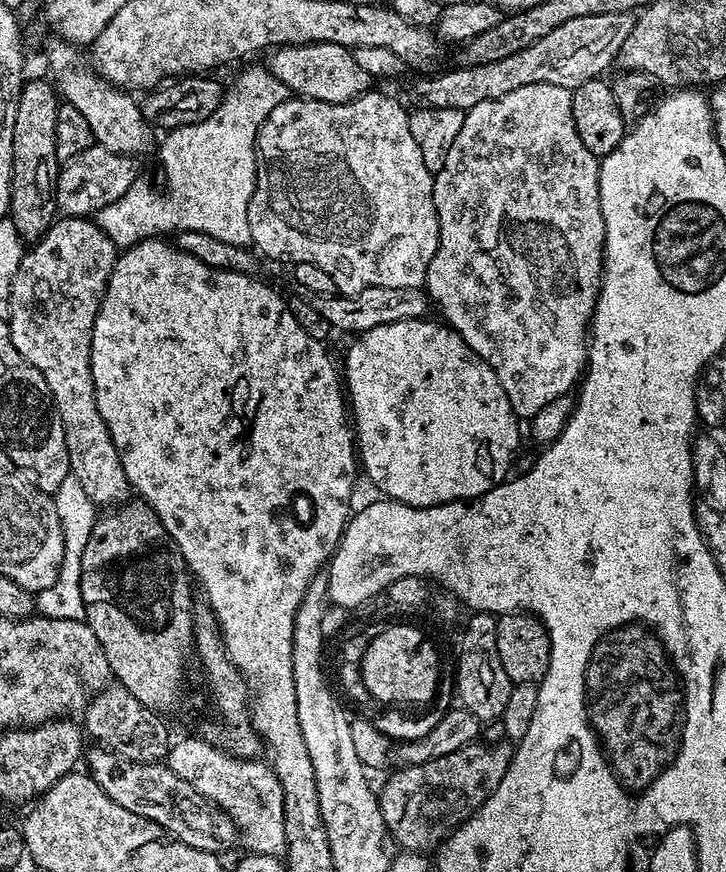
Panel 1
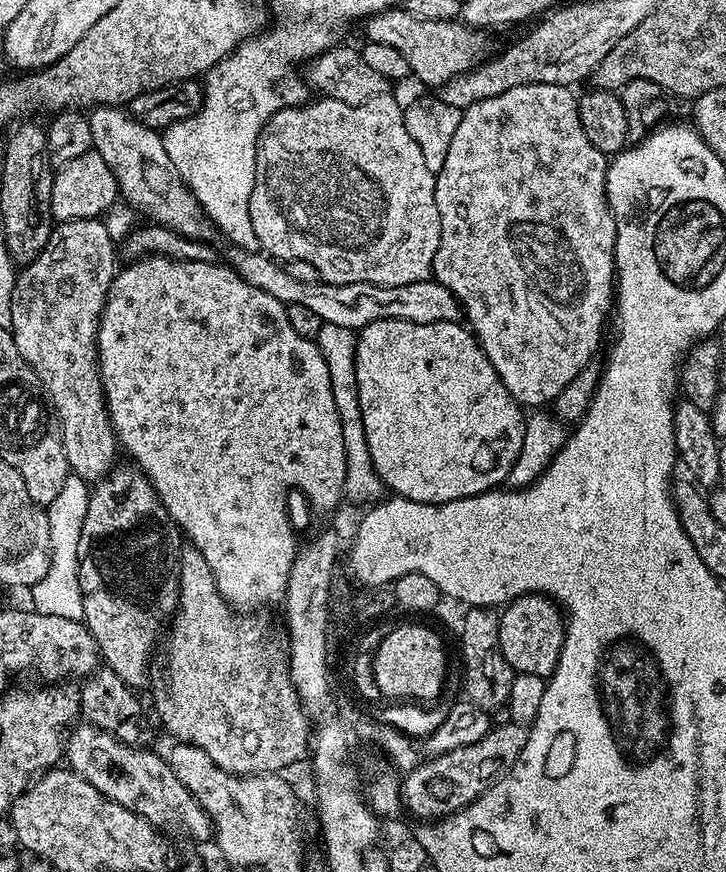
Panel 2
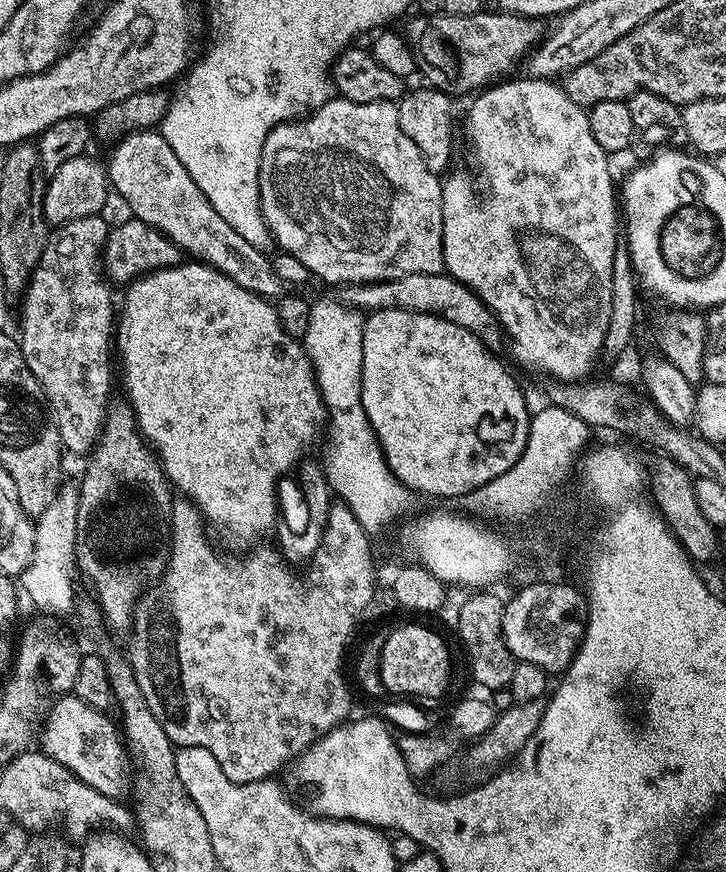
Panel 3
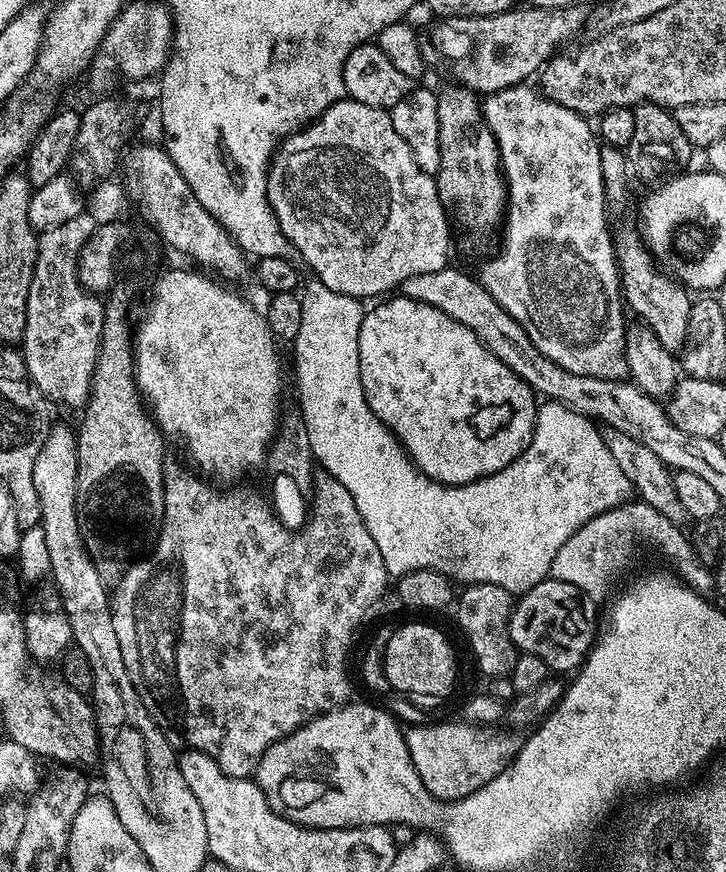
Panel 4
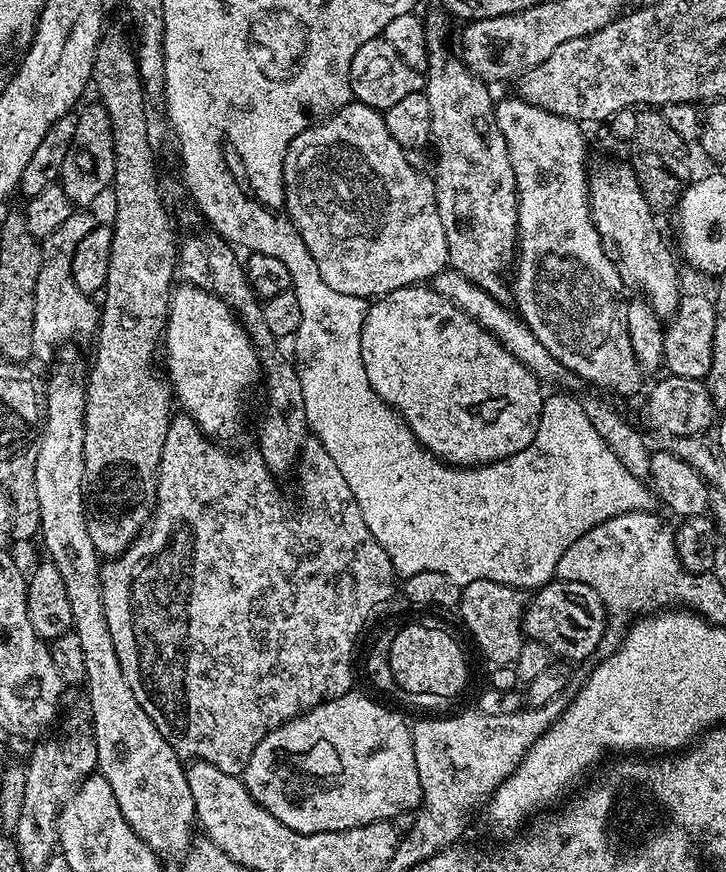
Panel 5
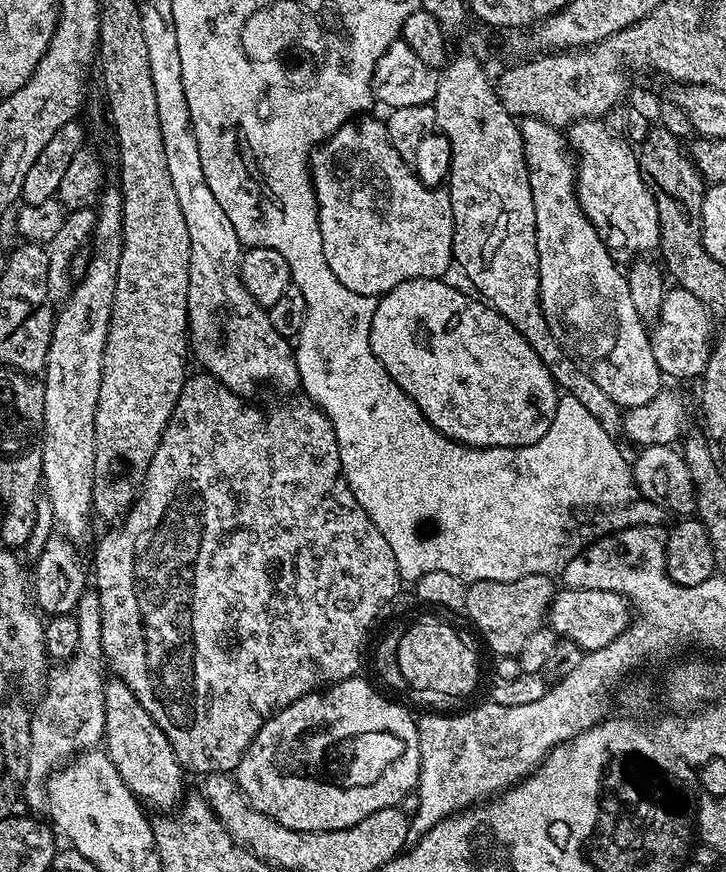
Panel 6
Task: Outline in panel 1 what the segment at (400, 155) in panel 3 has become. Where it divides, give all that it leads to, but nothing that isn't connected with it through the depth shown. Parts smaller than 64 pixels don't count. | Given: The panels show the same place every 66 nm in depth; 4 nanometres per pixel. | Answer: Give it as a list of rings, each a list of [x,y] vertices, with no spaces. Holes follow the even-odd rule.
[[[369,90],[363,96],[345,104],[289,98],[286,102],[274,106],[274,110],[270,110],[266,122],[256,136],[256,189],[250,198],[248,211],[252,244],[272,260],[292,260],[293,265],[311,262],[314,266],[322,266],[322,270],[326,270],[326,274],[334,278],[337,289],[345,296],[353,296],[356,292],[374,286],[424,288],[428,279],[428,267],[440,241],[438,214],[432,193],[434,174],[428,169],[426,162],[422,162],[422,150],[418,150],[418,142],[414,142],[414,134],[410,134],[409,109],[403,103],[400,105],[394,97],[383,96],[376,91]]]

